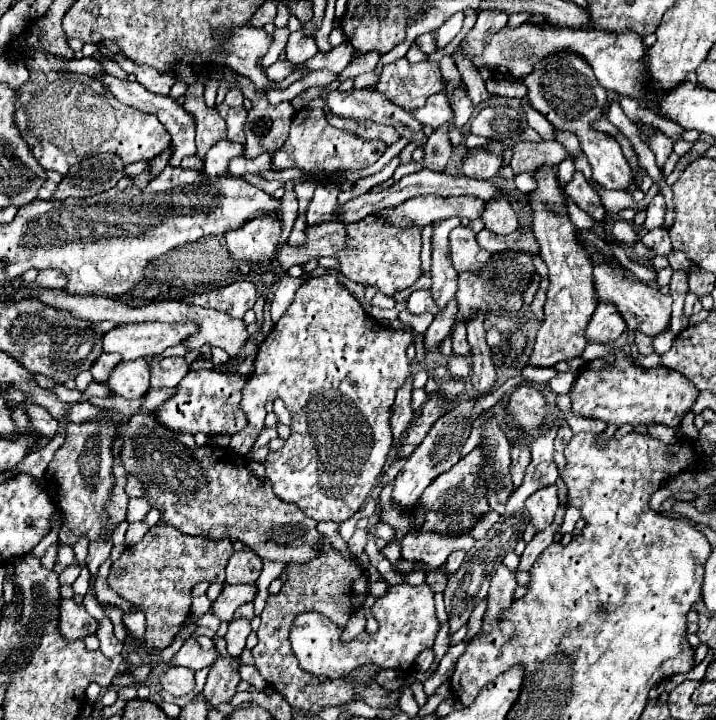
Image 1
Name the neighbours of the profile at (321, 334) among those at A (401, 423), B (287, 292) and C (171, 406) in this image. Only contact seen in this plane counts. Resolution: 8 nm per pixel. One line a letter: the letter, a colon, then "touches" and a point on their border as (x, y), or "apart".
A: touches (392, 403)
B: touches (290, 303)
C: touches (241, 407)

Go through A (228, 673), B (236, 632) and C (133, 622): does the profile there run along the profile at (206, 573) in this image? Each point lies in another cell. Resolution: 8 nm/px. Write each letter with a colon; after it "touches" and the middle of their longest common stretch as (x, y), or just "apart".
A: apart
B: apart
C: touches (144, 625)

